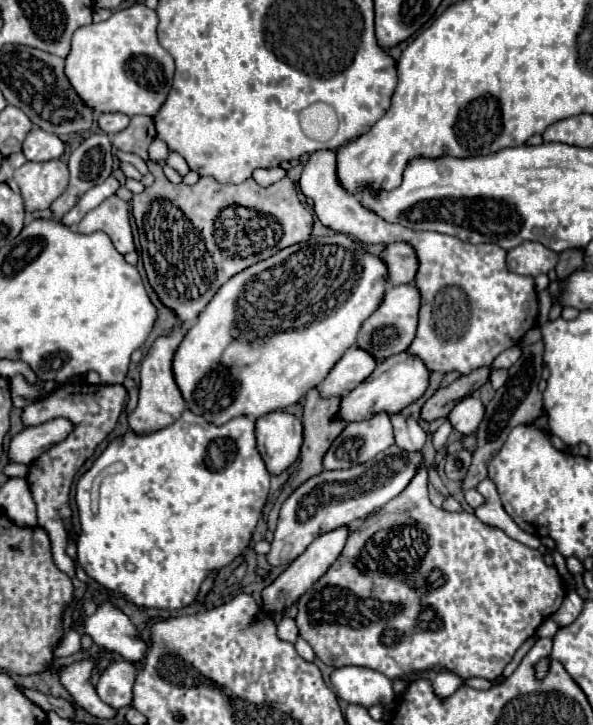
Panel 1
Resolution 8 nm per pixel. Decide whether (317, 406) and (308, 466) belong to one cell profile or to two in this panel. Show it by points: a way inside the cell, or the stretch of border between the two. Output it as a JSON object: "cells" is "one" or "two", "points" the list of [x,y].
{"cells":"one","points":[[310,457]]}

